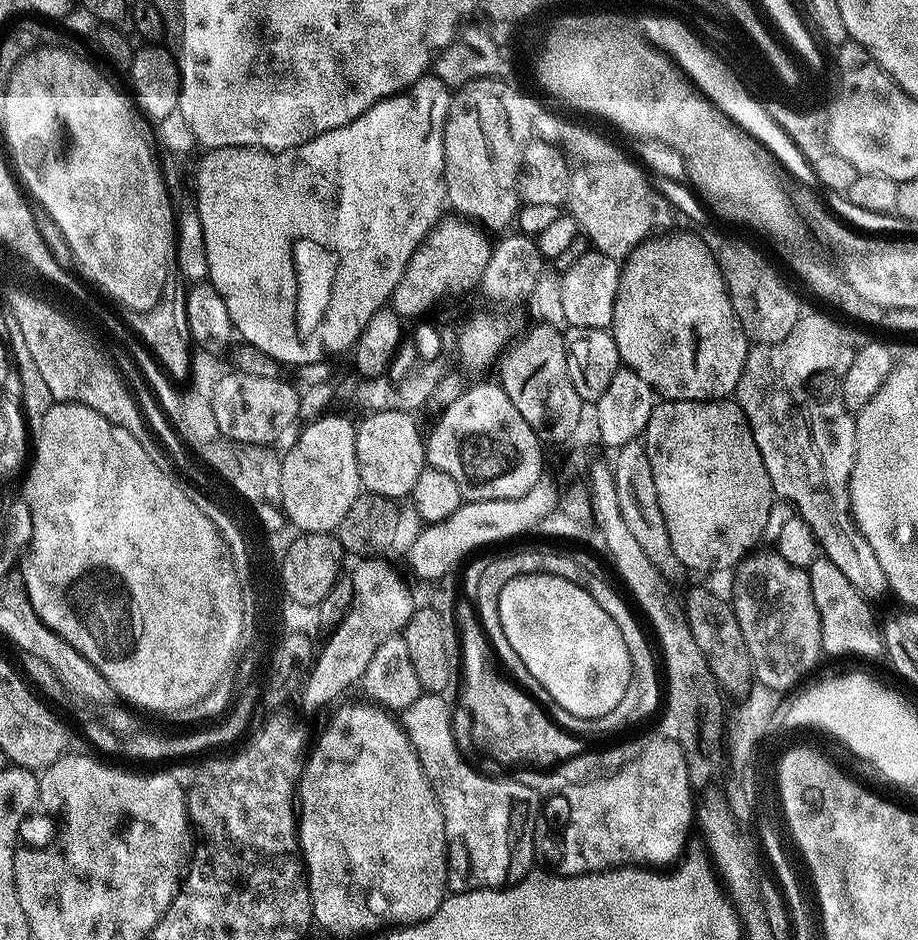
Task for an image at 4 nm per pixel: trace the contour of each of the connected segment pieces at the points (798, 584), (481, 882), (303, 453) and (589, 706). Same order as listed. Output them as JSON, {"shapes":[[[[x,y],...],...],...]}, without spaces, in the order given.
{"shapes":[[[[774,550],[760,551],[745,556],[735,569],[736,585],[732,588],[730,603],[736,612],[738,626],[742,626],[742,638],[746,638],[755,679],[773,688],[777,694],[784,694],[795,689],[804,680],[803,676],[822,660],[822,626],[818,618],[818,606],[814,606],[814,594],[810,594],[807,571],[790,566],[790,562],[786,562],[786,558]]],[[[422,694],[409,708],[399,713],[398,720],[434,790],[436,801],[442,810],[444,832],[448,836],[449,845],[456,847],[457,844],[468,859],[472,884],[477,888],[506,888],[517,884],[533,871],[532,856],[534,860],[538,812],[535,807],[532,809],[532,803],[536,800],[536,792],[524,784],[503,784],[500,780],[491,780],[490,777],[475,772],[464,761],[464,756],[456,745],[456,736],[452,733],[452,712],[448,709],[448,702],[443,696]]],[[[344,418],[318,420],[305,425],[304,433],[292,444],[292,449],[283,453],[282,486],[280,502],[282,511],[289,525],[305,532],[332,532],[339,529],[342,518],[346,518],[346,510],[354,506],[354,498],[361,495],[362,485],[358,474],[358,458],[356,457],[356,424]]],[[[532,573],[532,580],[516,580],[516,584],[508,584],[504,588],[504,600],[500,600],[500,612],[504,612],[504,628],[508,628],[508,641],[510,646],[515,646],[516,652],[524,656],[524,664],[544,680],[544,688],[564,704],[564,708],[572,708],[572,712],[580,712],[580,716],[597,716],[599,712],[608,712],[616,700],[620,700],[620,692],[624,692],[624,684],[628,684],[628,676],[632,673],[632,663],[630,662],[630,650],[626,650],[626,642],[622,642],[622,634],[618,631],[618,626],[614,626],[614,618],[598,606],[595,595],[583,588],[582,585],[575,585],[574,582],[567,581],[566,578],[560,580],[548,580],[548,574]]]]}

